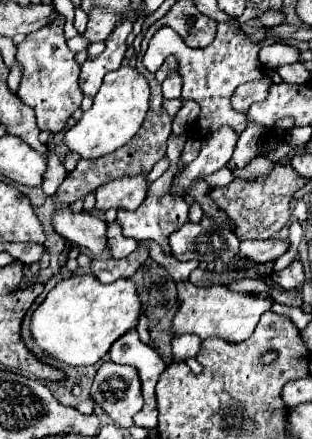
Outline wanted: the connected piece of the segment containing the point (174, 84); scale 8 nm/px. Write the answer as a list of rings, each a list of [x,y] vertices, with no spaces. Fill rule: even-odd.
[[[177,73],[163,81],[163,97],[165,99],[179,99],[181,97],[181,77]]]

